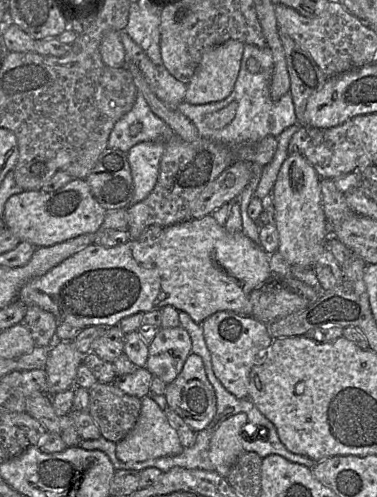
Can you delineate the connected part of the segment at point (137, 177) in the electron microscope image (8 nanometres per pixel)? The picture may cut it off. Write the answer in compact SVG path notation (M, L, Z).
M163 141L140 142L127 152L134 187L131 204L144 200L156 185L164 145Z

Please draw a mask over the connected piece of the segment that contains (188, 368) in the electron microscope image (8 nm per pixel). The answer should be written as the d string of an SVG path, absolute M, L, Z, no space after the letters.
M190 353L178 376L166 385L164 393L168 407L172 409L194 432L206 428L216 413L216 395L208 381L199 355Z

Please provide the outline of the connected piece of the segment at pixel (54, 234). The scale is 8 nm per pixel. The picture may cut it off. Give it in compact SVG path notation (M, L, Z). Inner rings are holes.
M73 179L53 192L23 191L12 195L4 208L5 226L21 241L49 247L80 235L95 233L107 211L93 197L85 179Z

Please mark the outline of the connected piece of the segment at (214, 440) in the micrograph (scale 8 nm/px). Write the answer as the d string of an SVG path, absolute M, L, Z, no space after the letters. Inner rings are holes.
M238 413L225 419L214 431L209 442L209 458L219 475L226 478L238 456L245 452L242 448L242 427L247 423L247 415Z

